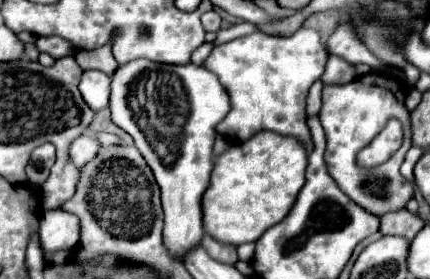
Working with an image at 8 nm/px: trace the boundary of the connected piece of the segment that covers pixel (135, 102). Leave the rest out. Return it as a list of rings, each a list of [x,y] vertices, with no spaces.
[[[135,60],[125,66],[119,66],[111,76],[111,120],[123,128],[135,140],[137,150],[143,154],[147,164],[151,166],[155,180],[161,188],[161,202],[165,212],[165,228],[163,228],[163,246],[175,260],[185,260],[185,254],[195,246],[201,246],[203,240],[203,220],[201,220],[201,196],[209,184],[209,174],[213,170],[213,138],[215,126],[229,112],[229,96],[225,88],[217,82],[217,76],[203,66],[185,64],[159,64],[151,60]]]

